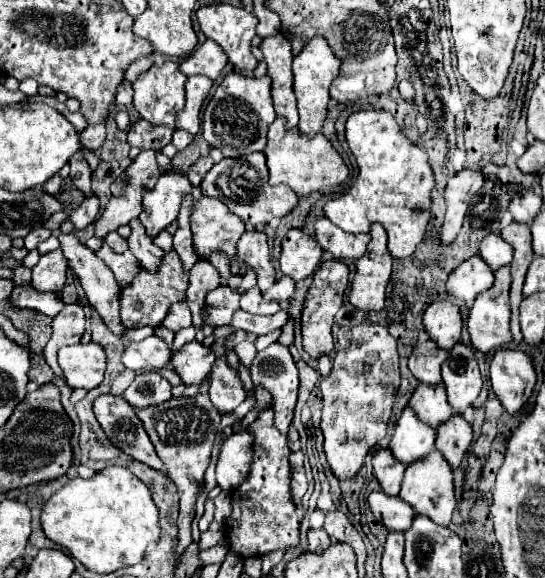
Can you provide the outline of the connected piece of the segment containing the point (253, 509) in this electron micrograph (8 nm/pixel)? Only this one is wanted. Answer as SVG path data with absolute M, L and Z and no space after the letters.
M263 410L259 418L247 428L255 436L253 462L249 478L235 488L233 514L225 522L229 548L243 558L261 558L275 550L289 550L299 546L299 518L291 500L291 466L289 466L289 442L275 424L273 412Z

